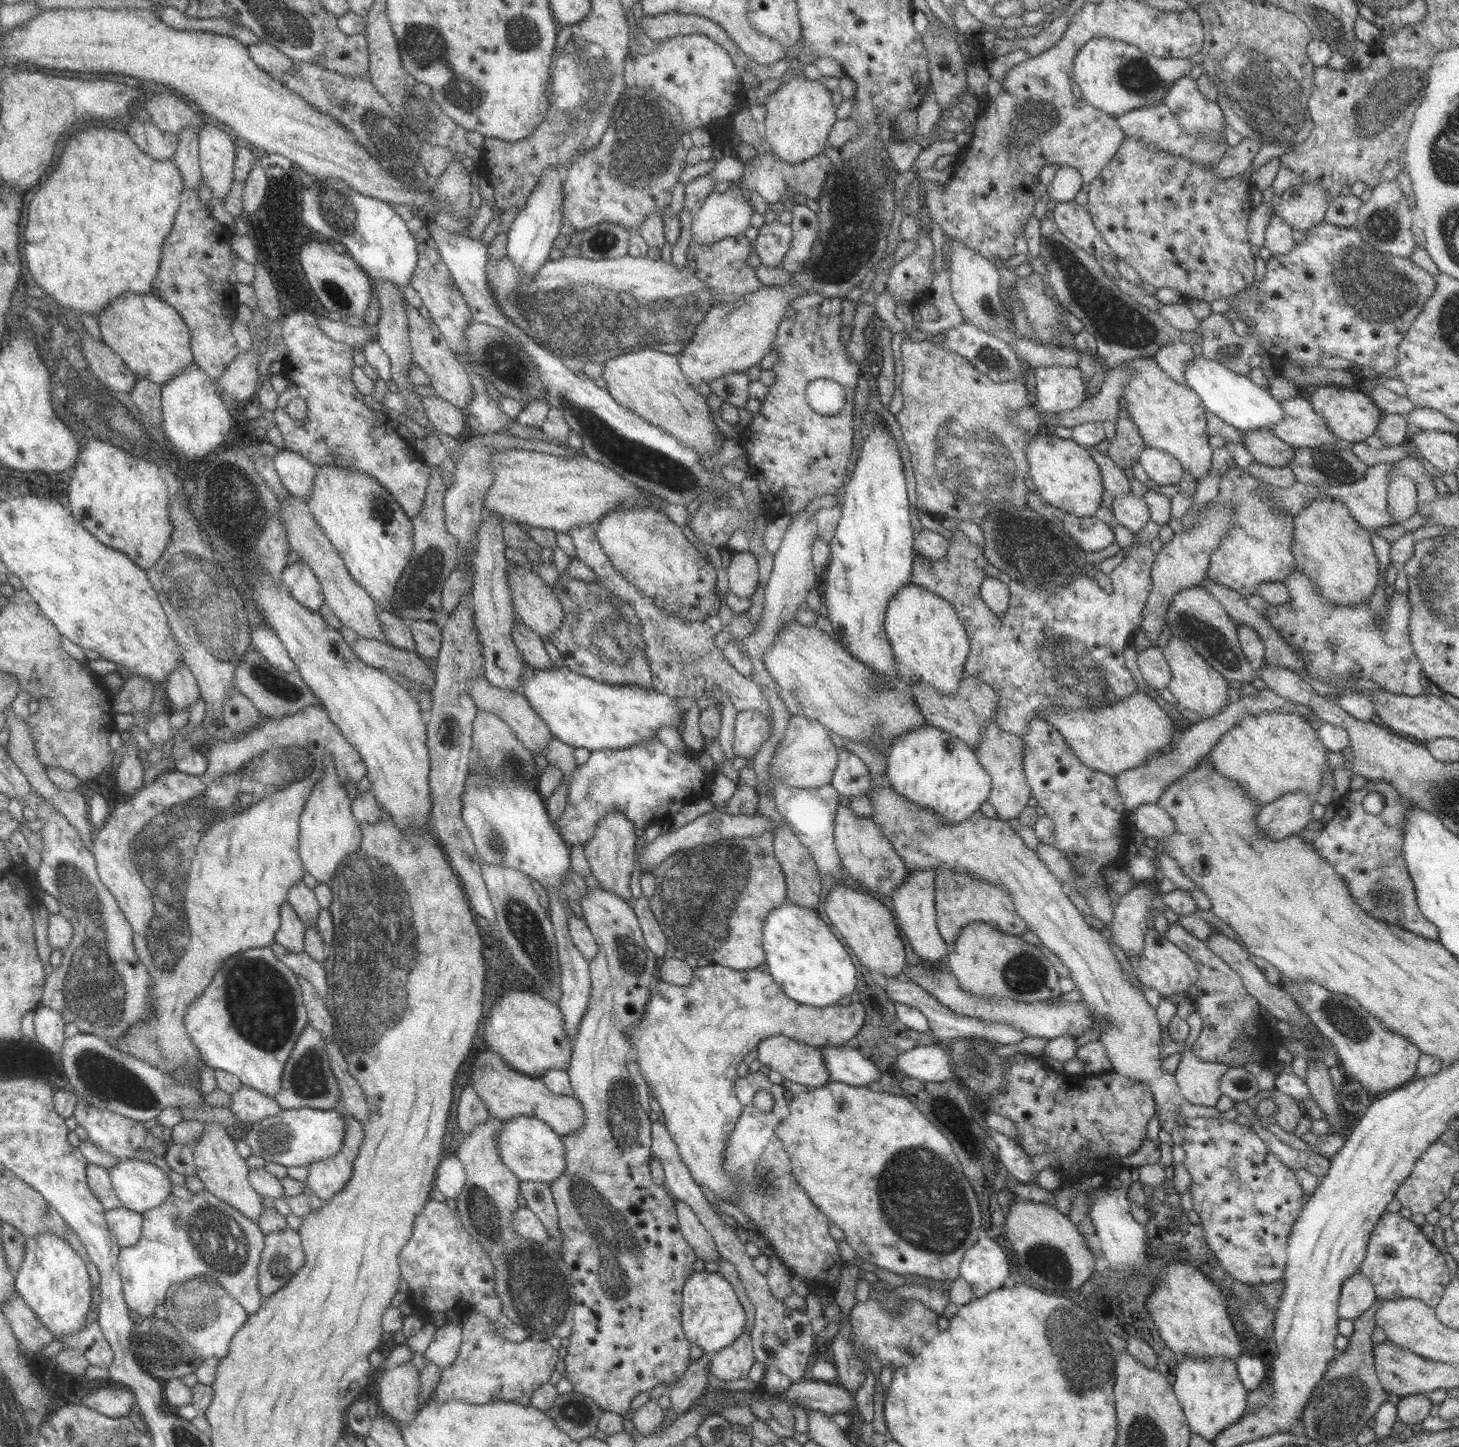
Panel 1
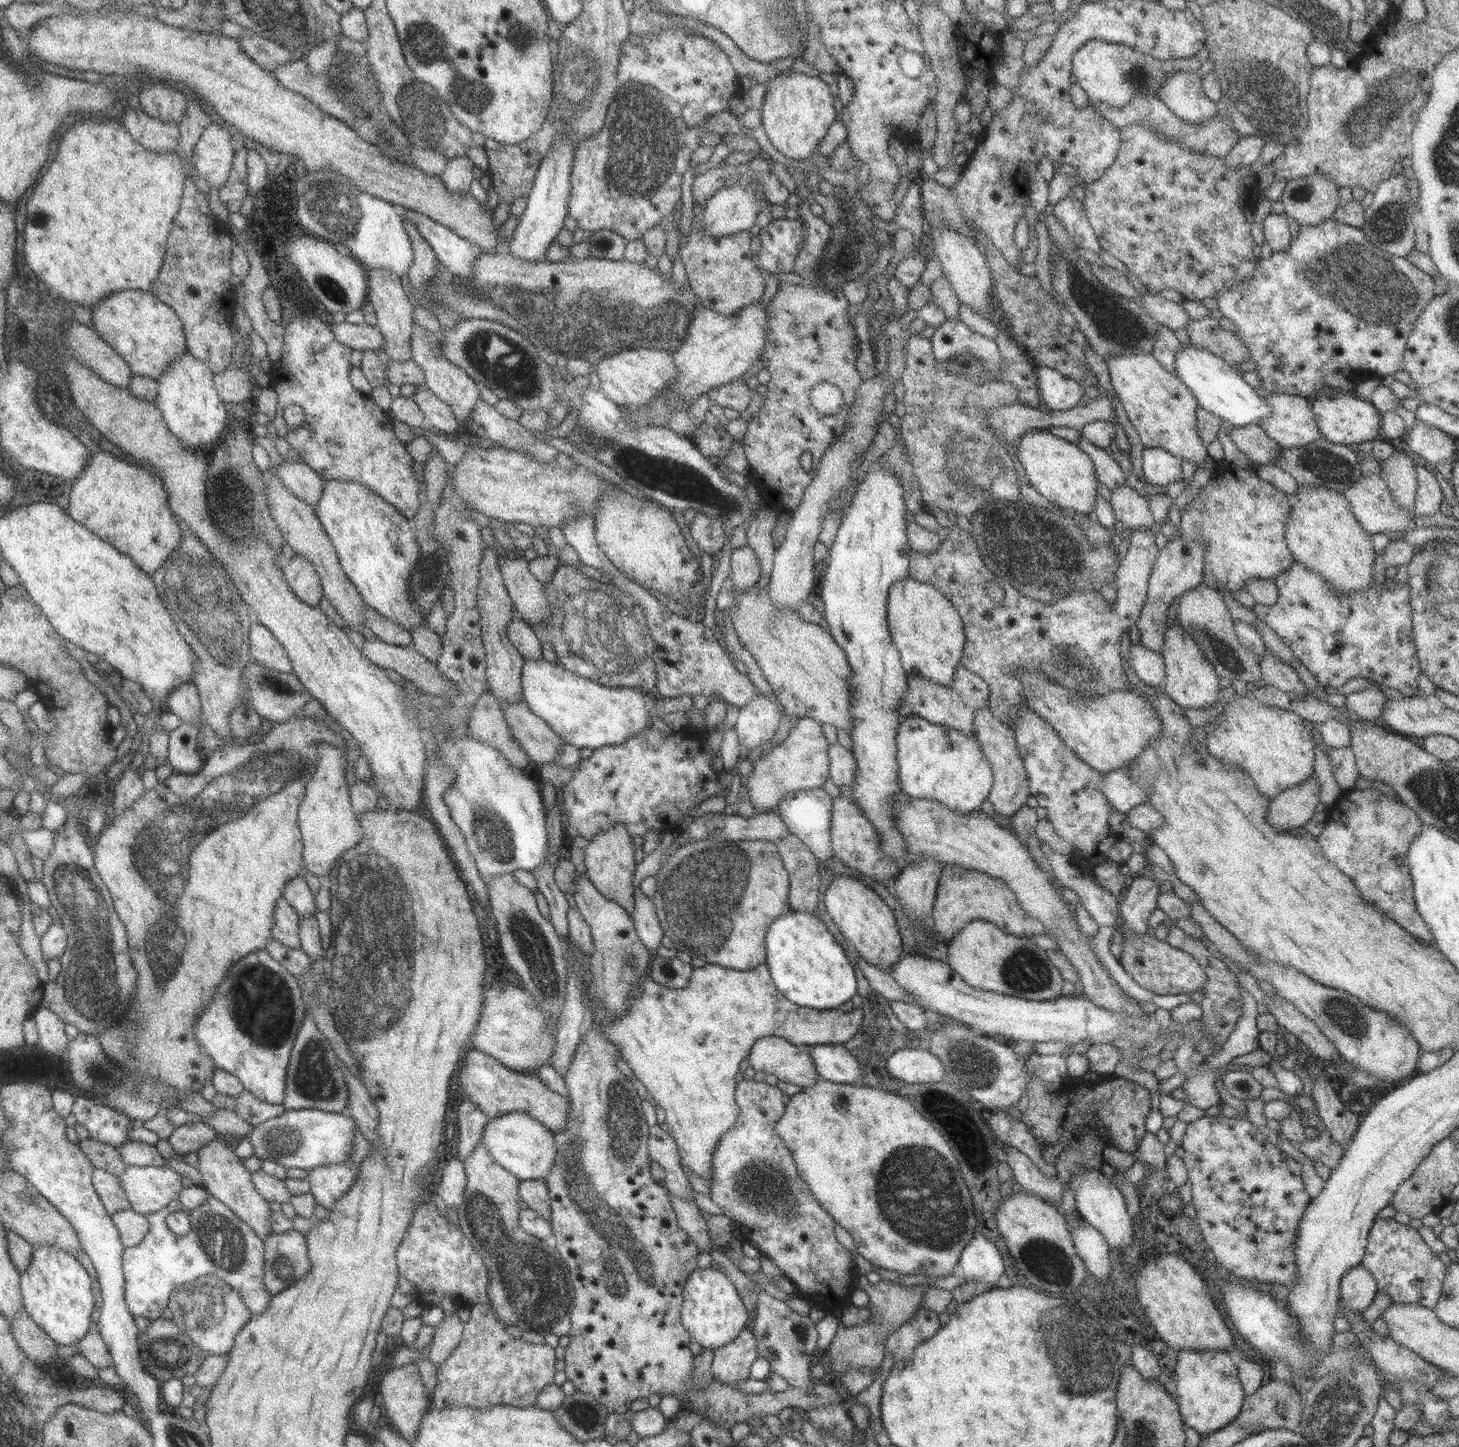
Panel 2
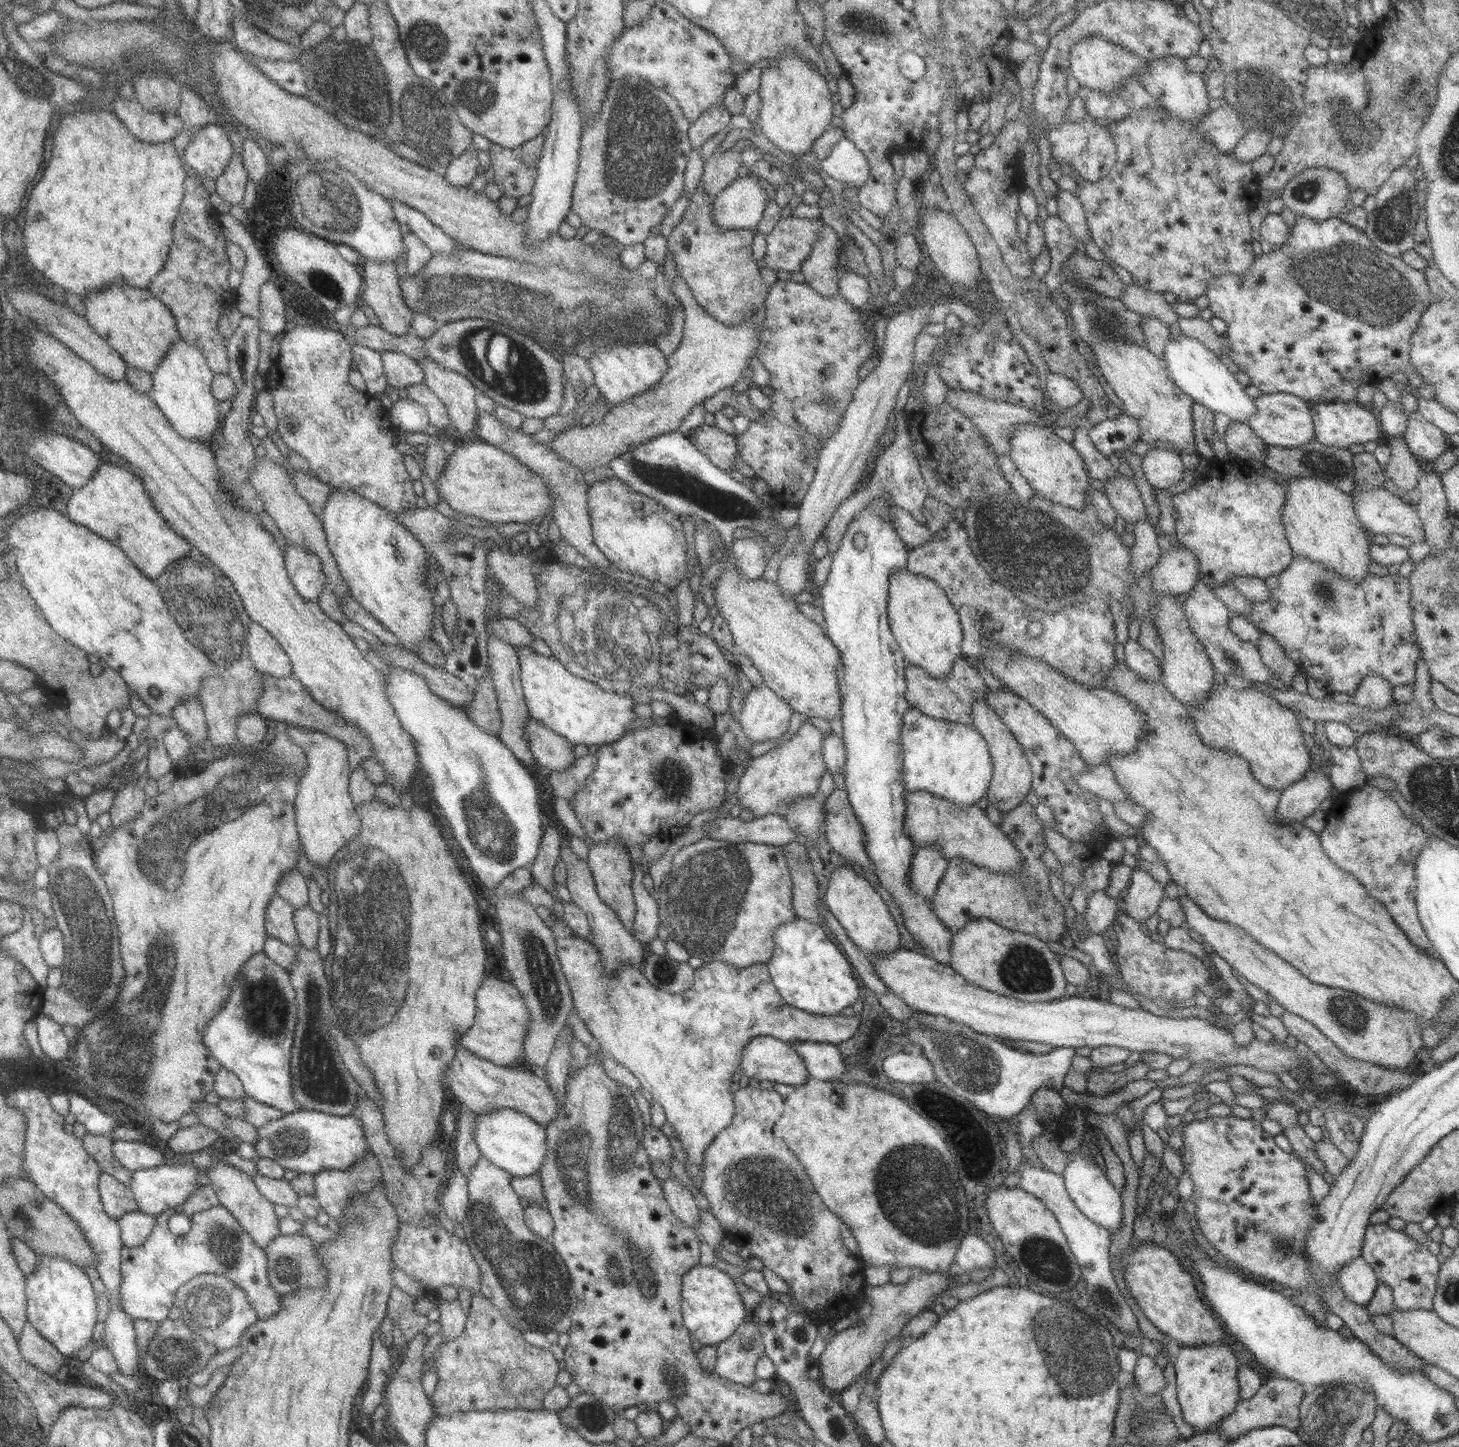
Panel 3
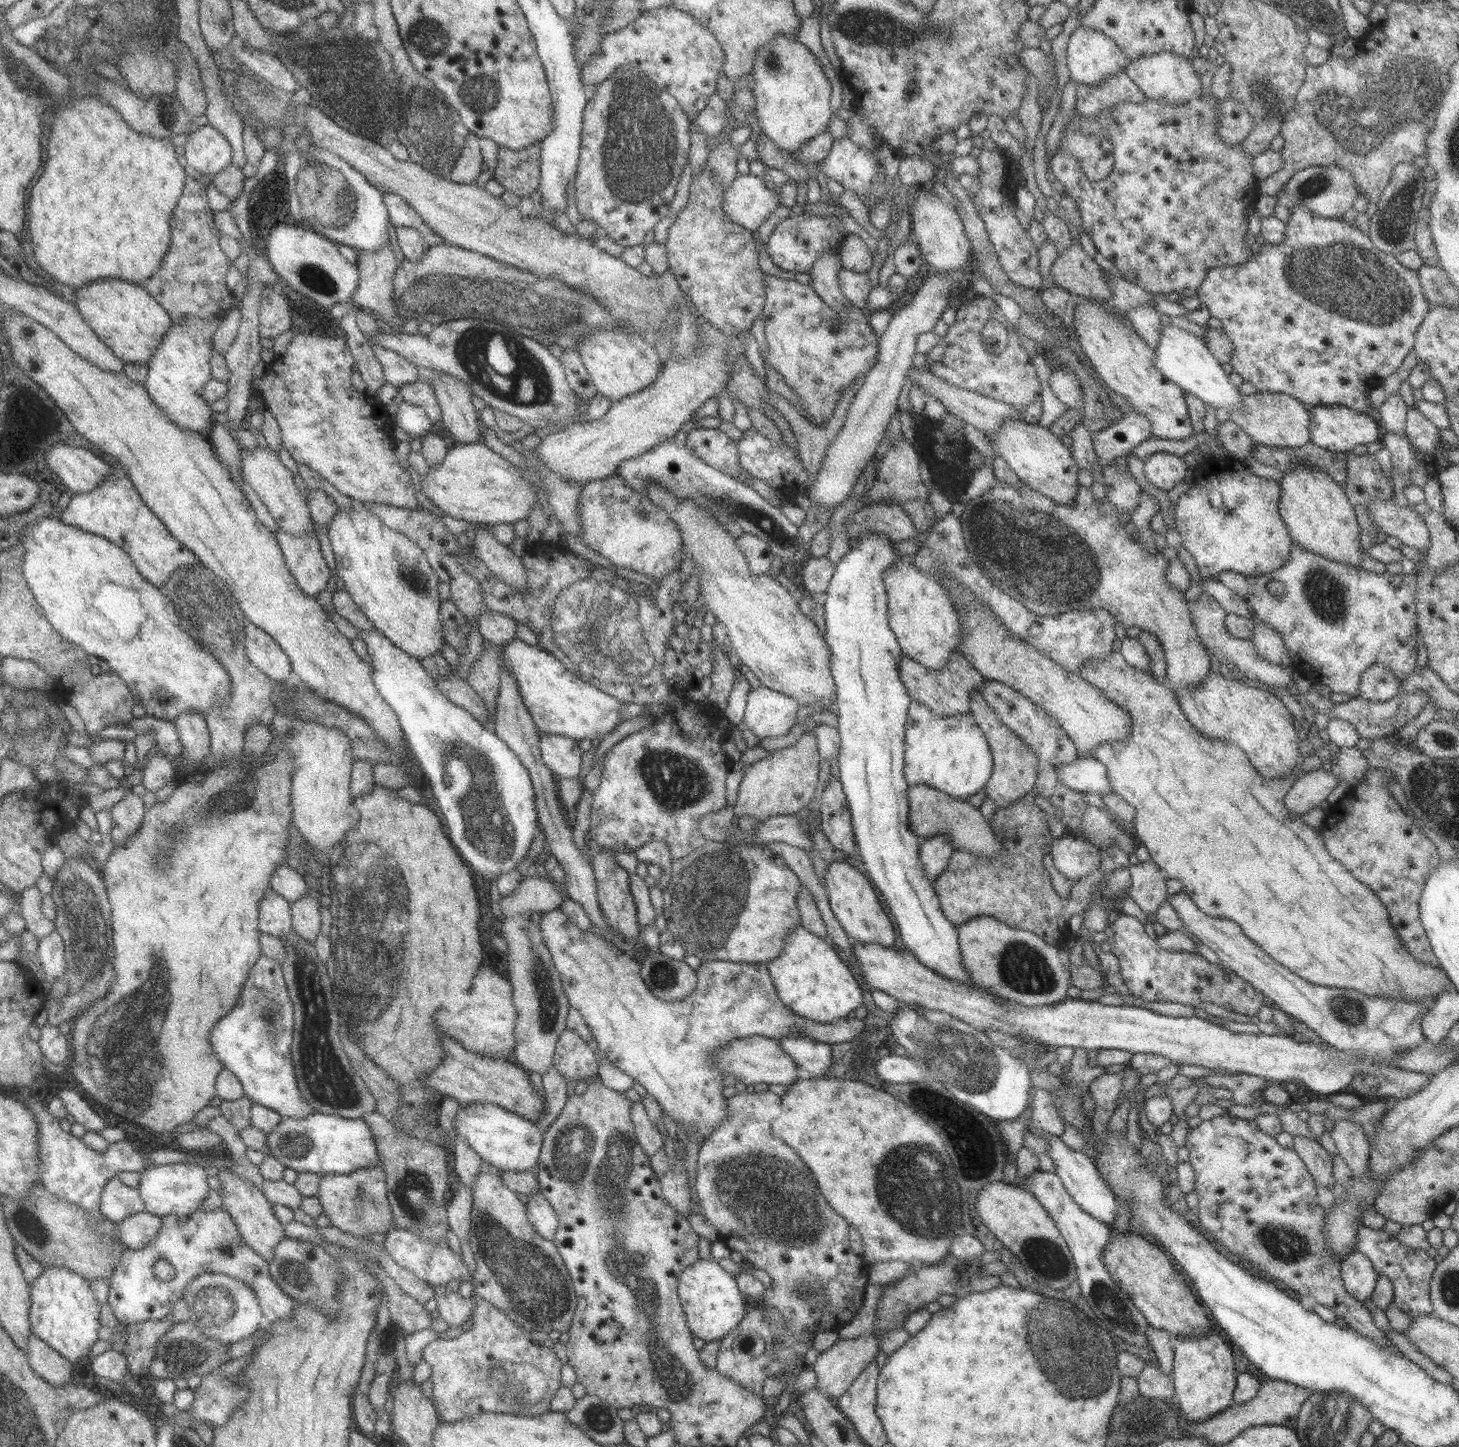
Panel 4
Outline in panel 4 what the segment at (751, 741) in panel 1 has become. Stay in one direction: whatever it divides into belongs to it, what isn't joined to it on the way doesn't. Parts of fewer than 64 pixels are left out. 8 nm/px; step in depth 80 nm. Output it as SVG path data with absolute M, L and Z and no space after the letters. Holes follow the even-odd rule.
M756 684L747 696L743 726L760 740L788 735L801 706L791 696Z

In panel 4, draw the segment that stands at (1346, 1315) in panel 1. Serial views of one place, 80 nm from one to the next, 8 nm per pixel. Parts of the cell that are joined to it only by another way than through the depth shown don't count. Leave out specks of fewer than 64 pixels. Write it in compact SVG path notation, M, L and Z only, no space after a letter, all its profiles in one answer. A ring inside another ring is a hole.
M1352 1251L1341 1266L1341 1278L1346 1290L1359 1301L1371 1298L1379 1278L1372 1262L1360 1251Z

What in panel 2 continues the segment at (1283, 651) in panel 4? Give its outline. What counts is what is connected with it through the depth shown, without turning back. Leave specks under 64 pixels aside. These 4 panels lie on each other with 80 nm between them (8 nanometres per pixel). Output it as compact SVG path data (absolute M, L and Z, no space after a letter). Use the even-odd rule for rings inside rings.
M1267 648L1261 658L1261 671L1263 672L1262 679L1264 679L1266 685L1278 687L1284 692L1294 693L1301 697L1310 694L1301 681L1298 671L1272 654Z

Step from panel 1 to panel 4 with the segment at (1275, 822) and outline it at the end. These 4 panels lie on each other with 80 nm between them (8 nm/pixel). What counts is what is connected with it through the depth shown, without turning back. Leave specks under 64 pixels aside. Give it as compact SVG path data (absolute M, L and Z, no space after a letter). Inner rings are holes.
M1322 767L1306 772L1288 791L1284 806L1302 816L1308 810L1322 806L1338 784L1336 774L1326 772Z

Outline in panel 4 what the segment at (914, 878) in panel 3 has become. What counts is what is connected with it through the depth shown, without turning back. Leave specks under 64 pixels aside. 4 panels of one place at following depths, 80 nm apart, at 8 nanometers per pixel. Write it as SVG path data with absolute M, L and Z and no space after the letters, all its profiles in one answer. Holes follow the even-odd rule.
M937 834L921 840L920 862L925 869L927 877L935 882L936 877L948 868L950 858L956 852L950 837Z

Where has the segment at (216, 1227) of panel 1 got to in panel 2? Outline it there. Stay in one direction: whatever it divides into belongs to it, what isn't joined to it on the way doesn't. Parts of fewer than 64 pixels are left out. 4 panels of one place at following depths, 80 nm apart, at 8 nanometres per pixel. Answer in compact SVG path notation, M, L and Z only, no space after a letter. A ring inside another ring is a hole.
M210 1196L204 1204L190 1210L190 1234L179 1236L168 1226L168 1218L172 1212L185 1211L181 1201L174 1201L168 1208L154 1213L150 1218L150 1234L144 1243L135 1248L126 1248L125 1274L127 1278L127 1301L136 1316L158 1320L170 1310L171 1299L178 1288L186 1286L202 1276L215 1275L226 1284L234 1287L242 1296L246 1306L254 1316L266 1312L270 1306L272 1295L264 1287L264 1252L265 1242L256 1236L250 1225L238 1217L228 1205Z

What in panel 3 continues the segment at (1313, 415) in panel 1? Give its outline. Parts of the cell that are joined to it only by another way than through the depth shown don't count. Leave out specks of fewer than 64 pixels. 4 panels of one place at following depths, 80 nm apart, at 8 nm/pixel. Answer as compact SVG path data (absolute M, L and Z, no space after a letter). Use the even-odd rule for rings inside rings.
M1285 393L1263 394L1253 398L1253 403L1257 411L1247 418L1247 423L1266 444L1294 448L1314 440L1315 428L1311 409L1299 396Z

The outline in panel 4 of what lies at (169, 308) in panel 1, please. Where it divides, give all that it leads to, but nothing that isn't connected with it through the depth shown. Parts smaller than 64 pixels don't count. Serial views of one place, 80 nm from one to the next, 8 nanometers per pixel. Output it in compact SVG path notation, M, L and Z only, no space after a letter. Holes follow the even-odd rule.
M114 278L77 289L77 306L98 336L127 362L151 363L175 324L170 312L143 285Z

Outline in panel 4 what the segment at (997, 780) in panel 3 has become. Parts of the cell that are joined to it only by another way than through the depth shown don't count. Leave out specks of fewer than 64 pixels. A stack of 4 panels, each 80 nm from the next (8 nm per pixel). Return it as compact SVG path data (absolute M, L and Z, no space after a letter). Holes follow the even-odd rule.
M970 691L970 708L978 728L985 733L984 736L993 755L993 771L984 788L986 796L992 799L998 807L1009 807L1034 791L1038 773L1038 758L1030 750L1030 746L1024 744L1022 738L1018 738L1010 728L1002 724L998 713L986 702L980 691Z

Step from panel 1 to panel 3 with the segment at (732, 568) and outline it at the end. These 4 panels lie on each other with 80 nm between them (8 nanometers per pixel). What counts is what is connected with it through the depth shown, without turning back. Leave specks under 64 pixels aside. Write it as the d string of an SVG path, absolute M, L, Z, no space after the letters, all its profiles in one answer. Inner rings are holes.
M736 537L731 550L741 575L750 580L762 577L768 562L762 544L752 538Z

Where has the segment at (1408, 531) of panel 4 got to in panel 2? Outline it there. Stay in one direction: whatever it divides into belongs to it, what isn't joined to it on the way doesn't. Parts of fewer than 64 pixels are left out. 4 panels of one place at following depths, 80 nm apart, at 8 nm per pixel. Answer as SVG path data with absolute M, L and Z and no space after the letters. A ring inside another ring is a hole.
M1380 472L1370 476L1362 476L1358 482L1339 492L1349 500L1352 512L1362 529L1371 535L1380 532L1388 534L1390 532L1414 530L1415 514L1395 503L1391 490L1381 477Z

